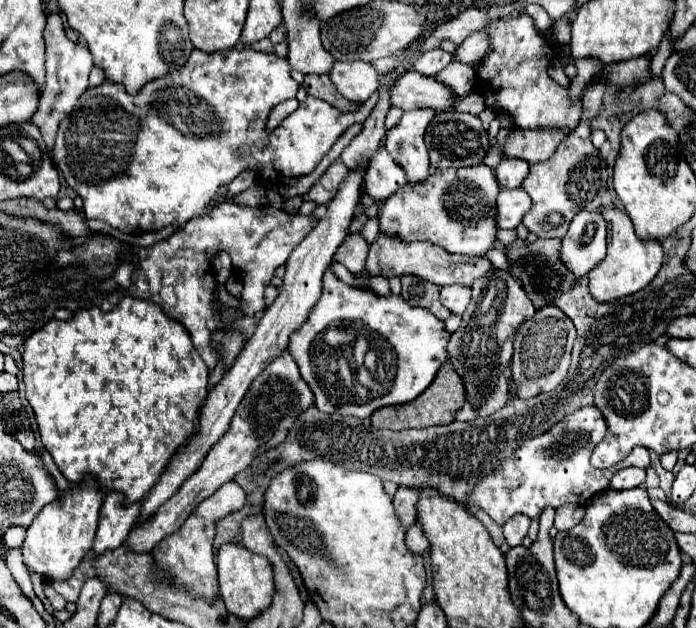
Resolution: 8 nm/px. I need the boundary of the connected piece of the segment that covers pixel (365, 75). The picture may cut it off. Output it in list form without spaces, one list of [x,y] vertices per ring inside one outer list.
[[[336,62],[330,78],[338,92],[350,102],[366,102],[378,90],[376,68],[368,62]]]

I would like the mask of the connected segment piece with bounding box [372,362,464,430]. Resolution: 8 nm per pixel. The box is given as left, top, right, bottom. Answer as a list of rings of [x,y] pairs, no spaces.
[[[446,362],[438,370],[434,382],[414,402],[408,402],[406,406],[392,406],[392,408],[386,406],[382,410],[376,410],[372,414],[372,426],[388,428],[388,430],[406,430],[406,428],[426,428],[426,426],[436,426],[436,424],[450,424],[454,422],[456,410],[462,408],[462,402],[464,402],[462,378],[458,378],[450,362]]]

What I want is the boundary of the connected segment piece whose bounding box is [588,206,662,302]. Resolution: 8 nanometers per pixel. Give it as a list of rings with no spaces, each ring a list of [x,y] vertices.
[[[608,206],[602,208],[602,216],[610,226],[608,252],[602,264],[588,274],[588,282],[590,282],[588,286],[594,298],[598,298],[598,302],[612,302],[614,298],[622,298],[626,294],[634,294],[646,288],[654,280],[654,276],[662,268],[662,246],[658,240],[640,240],[634,232],[630,216],[624,210],[618,210],[616,206]]]

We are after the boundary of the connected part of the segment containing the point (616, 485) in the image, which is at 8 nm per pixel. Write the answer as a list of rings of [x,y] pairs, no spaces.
[[[622,468],[614,474],[610,488],[612,490],[626,490],[626,488],[636,488],[644,482],[646,470],[644,468]]]

